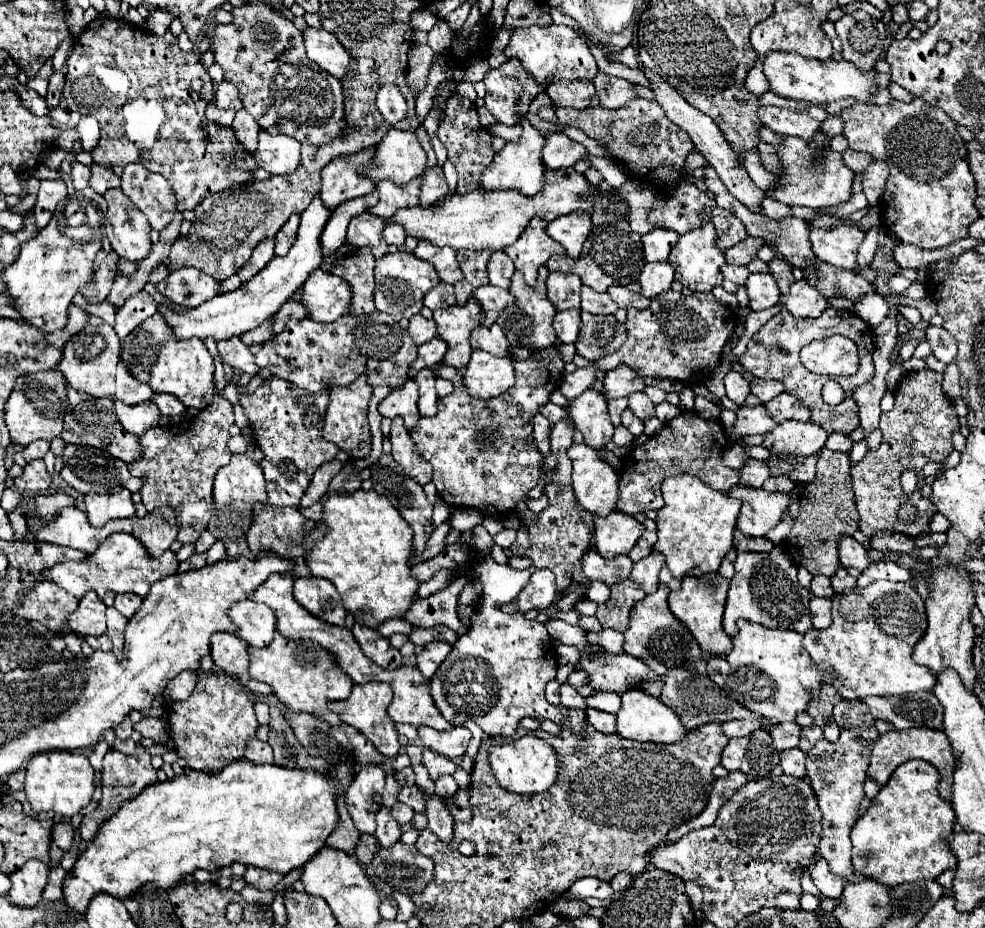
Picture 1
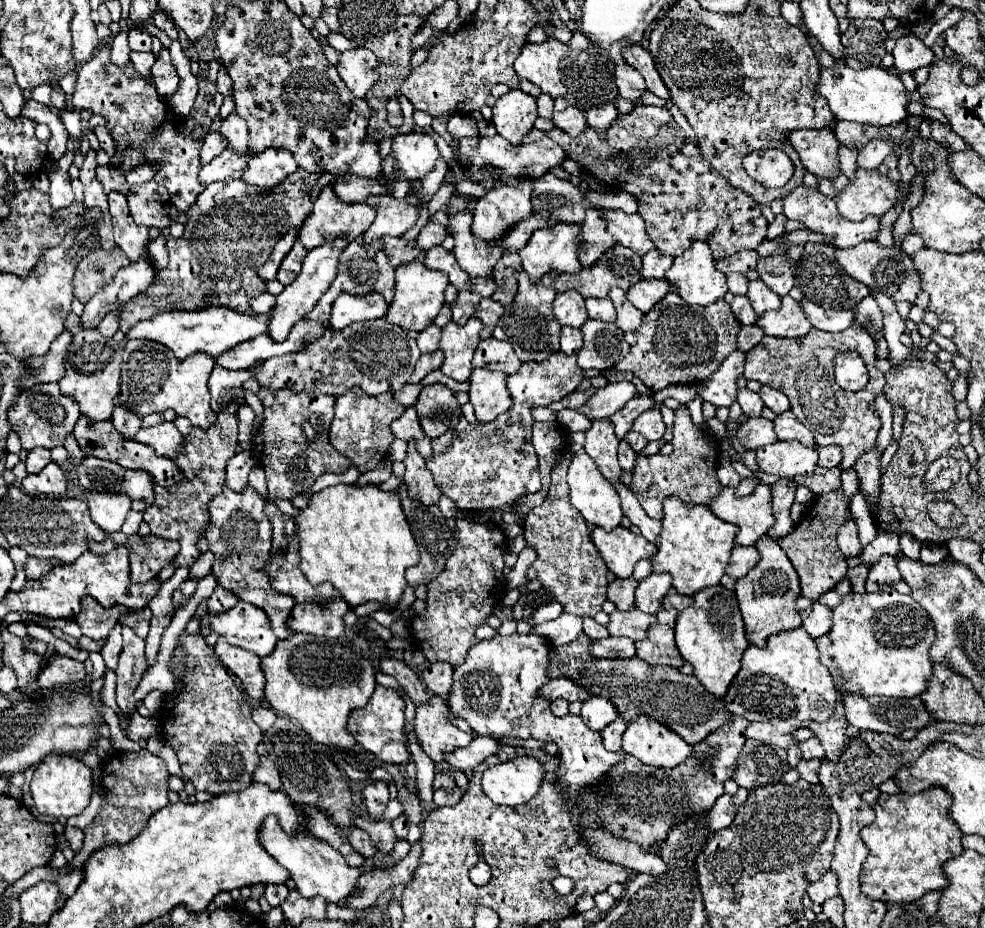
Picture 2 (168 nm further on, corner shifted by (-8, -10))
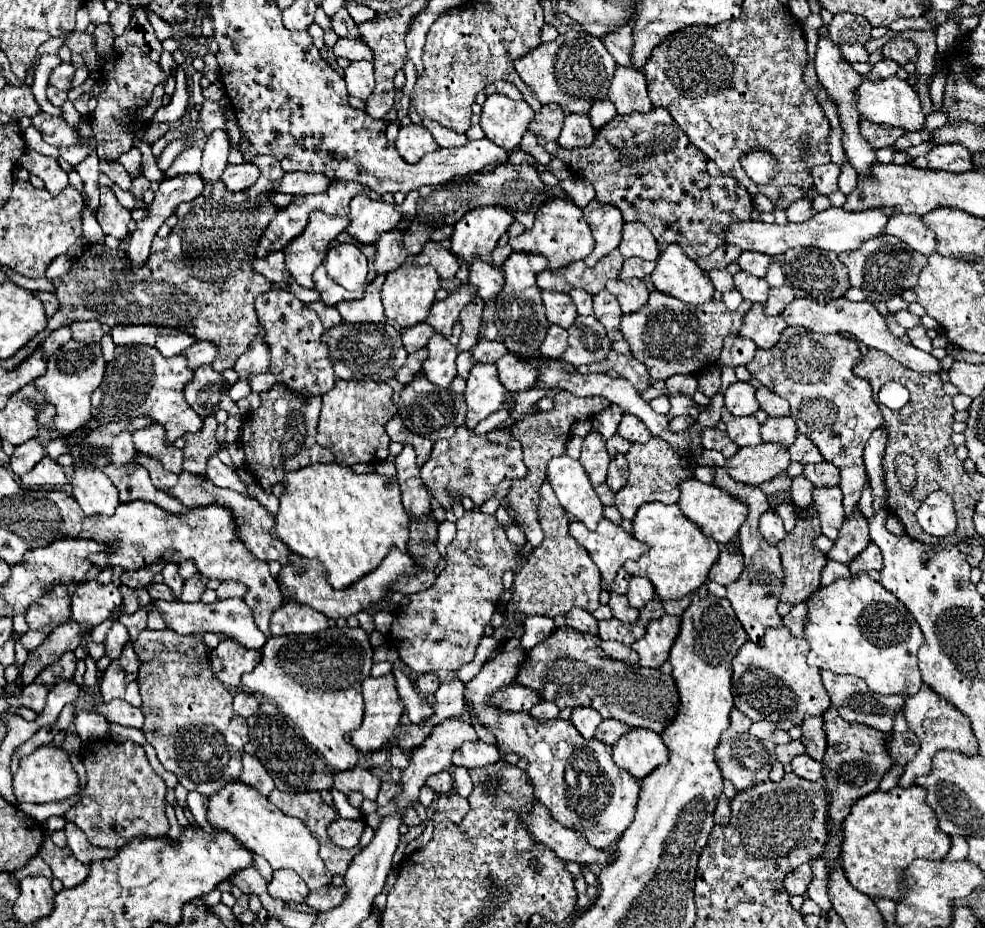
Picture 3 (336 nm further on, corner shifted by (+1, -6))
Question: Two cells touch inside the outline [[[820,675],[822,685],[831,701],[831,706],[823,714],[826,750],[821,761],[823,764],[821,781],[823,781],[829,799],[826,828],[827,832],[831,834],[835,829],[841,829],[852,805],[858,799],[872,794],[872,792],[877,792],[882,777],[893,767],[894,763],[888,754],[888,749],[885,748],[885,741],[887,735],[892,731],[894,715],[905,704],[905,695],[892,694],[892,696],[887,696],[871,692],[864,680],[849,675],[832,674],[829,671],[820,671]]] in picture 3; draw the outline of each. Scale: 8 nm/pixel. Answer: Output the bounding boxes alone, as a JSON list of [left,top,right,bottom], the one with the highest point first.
[[820,671,905,733],[823,706,893,834]]

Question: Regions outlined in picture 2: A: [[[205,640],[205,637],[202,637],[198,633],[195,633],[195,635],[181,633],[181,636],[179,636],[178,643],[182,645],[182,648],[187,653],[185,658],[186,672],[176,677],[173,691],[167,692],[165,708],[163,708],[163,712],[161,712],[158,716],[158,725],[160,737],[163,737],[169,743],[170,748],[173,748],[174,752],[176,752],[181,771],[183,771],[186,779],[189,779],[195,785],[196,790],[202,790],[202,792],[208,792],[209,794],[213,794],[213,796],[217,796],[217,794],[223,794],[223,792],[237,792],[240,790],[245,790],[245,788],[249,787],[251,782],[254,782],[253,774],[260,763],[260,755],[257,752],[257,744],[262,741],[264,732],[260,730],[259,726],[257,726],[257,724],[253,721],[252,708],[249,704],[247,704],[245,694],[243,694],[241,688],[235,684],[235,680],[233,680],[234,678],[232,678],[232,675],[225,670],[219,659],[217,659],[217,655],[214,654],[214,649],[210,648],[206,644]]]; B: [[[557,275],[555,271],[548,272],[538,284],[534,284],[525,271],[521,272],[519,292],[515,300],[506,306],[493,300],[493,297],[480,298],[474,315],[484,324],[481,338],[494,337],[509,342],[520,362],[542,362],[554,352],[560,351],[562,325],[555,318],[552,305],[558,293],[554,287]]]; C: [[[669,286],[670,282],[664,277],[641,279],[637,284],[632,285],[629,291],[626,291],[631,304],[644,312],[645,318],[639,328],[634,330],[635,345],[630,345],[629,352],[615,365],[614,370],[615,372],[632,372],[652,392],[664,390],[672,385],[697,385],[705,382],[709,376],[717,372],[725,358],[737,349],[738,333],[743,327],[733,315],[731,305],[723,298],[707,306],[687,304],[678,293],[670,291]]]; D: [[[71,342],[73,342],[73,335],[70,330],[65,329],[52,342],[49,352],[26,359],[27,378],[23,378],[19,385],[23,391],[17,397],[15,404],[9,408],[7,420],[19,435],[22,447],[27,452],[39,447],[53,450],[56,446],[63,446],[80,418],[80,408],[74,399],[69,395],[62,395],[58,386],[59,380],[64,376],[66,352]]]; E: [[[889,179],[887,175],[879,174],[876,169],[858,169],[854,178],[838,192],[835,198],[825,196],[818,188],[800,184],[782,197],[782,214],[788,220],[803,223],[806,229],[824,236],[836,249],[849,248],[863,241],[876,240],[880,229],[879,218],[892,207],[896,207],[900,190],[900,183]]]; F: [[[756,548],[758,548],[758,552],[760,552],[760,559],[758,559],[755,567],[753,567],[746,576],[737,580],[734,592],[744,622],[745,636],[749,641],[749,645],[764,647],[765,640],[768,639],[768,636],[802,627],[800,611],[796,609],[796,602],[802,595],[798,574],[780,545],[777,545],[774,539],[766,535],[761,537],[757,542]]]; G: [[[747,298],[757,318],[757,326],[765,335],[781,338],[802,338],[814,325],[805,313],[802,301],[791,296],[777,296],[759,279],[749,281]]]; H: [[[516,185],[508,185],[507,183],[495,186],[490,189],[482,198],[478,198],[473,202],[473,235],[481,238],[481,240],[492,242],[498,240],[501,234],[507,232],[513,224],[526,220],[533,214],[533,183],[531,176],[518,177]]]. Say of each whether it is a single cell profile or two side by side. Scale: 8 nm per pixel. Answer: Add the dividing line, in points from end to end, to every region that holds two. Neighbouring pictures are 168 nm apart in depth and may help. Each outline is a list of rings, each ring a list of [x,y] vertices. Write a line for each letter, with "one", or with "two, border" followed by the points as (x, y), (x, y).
A: one
B: two, border (505, 306), (492, 331), (492, 336)
C: two, border (669, 290), (657, 303), (645, 313)
D: two, border (57, 383), (51, 381), (34, 383), (23, 390)
E: two, border (832, 198), (833, 207), (847, 219), (860, 220), (868, 214), (878, 218)
F: one
G: two, border (781, 297), (779, 308), (769, 310), (758, 317)
H: one

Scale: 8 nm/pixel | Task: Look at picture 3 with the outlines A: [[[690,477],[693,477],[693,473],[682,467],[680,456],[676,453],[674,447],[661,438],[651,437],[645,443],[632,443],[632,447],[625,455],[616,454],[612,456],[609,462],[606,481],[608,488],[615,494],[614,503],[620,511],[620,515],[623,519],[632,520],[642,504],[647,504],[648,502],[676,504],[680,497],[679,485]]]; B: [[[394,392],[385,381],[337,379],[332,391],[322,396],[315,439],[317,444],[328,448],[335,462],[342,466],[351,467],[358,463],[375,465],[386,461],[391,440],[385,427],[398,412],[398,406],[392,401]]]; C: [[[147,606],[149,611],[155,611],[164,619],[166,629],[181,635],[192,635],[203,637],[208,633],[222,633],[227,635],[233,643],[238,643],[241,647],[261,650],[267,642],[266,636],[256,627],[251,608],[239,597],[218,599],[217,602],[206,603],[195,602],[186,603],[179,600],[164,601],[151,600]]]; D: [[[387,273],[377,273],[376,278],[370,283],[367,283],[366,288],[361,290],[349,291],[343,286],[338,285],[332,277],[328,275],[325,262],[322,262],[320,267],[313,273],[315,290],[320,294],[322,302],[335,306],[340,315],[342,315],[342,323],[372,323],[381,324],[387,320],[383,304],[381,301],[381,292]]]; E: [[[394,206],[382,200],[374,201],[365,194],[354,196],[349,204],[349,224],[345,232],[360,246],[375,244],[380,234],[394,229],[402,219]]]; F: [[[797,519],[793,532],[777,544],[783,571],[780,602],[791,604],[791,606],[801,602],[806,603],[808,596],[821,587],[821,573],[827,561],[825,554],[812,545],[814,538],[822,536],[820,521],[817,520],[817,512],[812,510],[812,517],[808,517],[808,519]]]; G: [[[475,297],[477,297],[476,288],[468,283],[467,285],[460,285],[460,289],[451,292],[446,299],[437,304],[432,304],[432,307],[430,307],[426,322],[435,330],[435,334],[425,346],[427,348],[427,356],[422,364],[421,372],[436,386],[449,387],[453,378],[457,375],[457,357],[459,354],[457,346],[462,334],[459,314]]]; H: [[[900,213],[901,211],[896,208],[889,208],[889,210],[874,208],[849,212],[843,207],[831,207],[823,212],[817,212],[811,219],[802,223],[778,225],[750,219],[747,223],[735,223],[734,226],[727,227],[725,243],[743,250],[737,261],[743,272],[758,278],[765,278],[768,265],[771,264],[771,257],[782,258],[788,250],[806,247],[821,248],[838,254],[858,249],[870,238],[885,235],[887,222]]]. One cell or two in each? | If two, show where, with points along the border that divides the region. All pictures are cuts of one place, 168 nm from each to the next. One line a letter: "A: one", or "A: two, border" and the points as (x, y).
A: two, border (625, 455), (627, 466), (626, 480), (616, 494)
B: one
C: one
D: two, border (365, 288), (361, 297), (343, 300), (334, 305)
E: one
F: one
G: two, border (458, 321), (453, 325), (451, 332), (447, 336), (435, 333)
H: two, border (743, 251), (759, 251), (770, 257)

